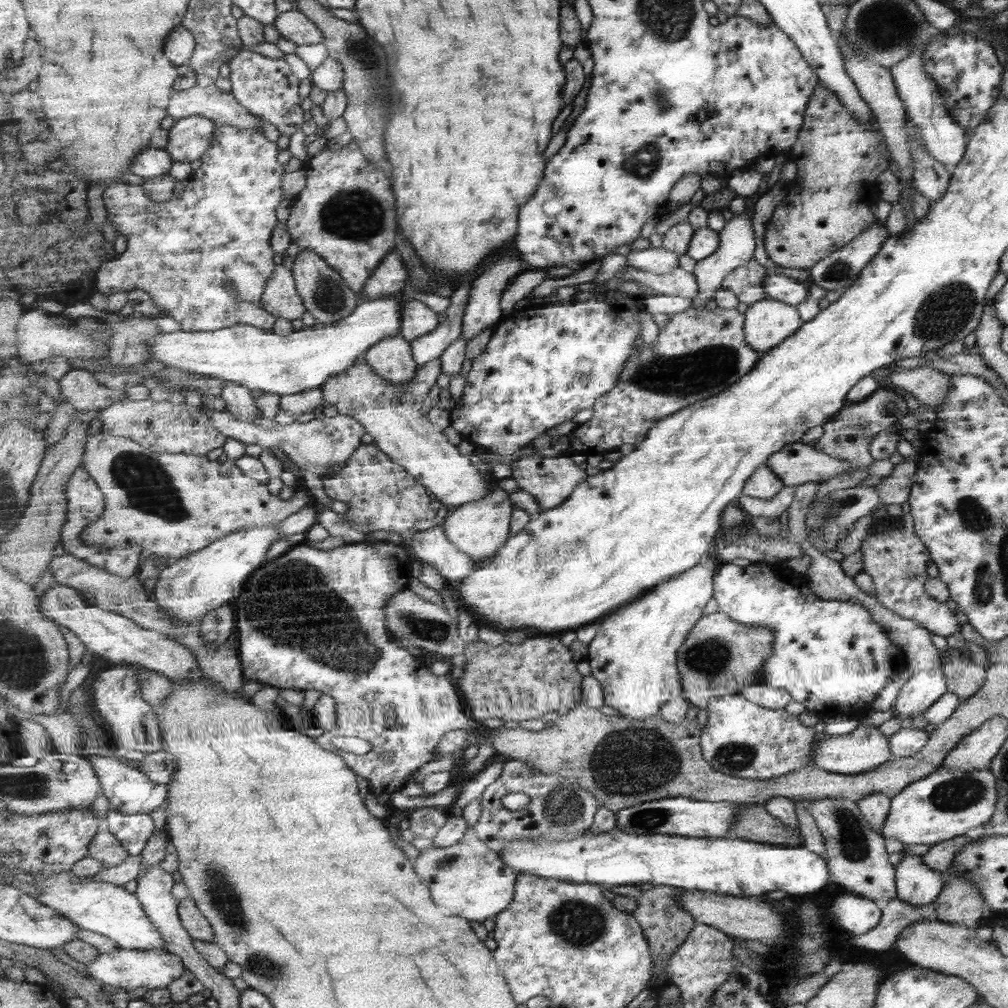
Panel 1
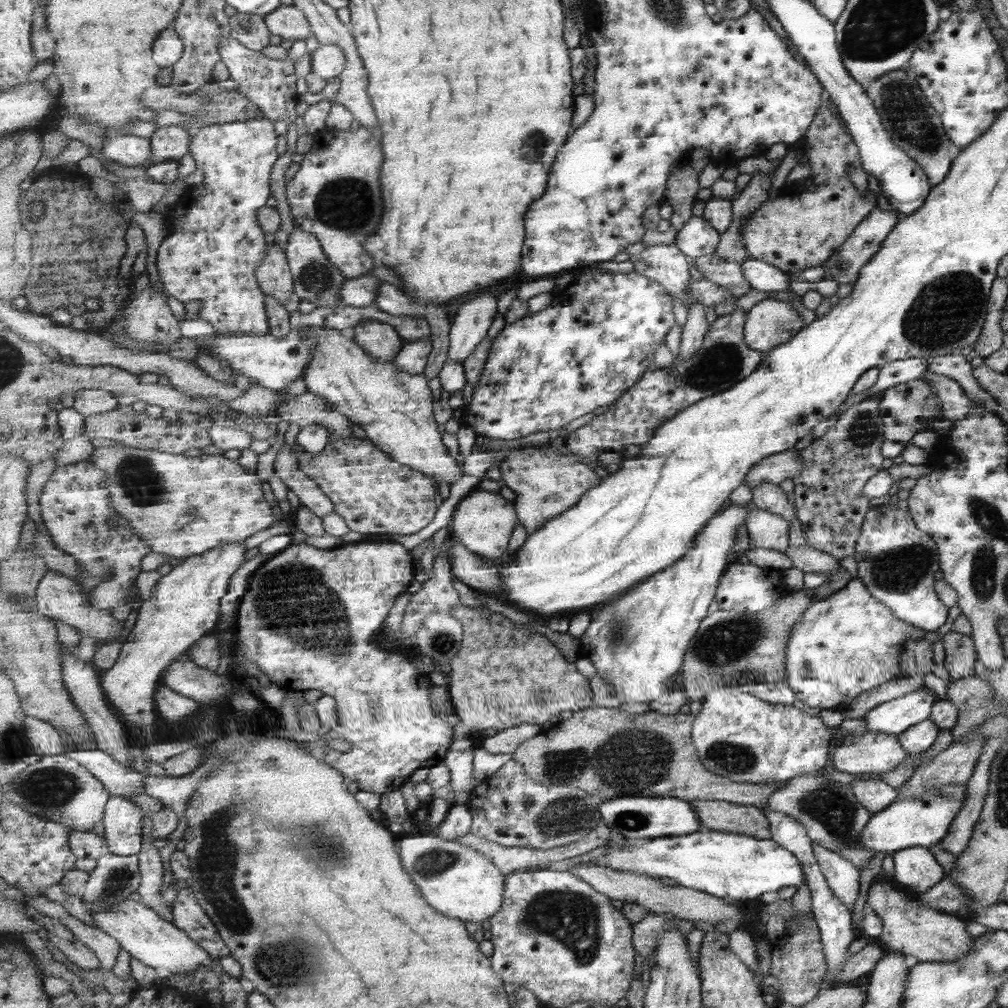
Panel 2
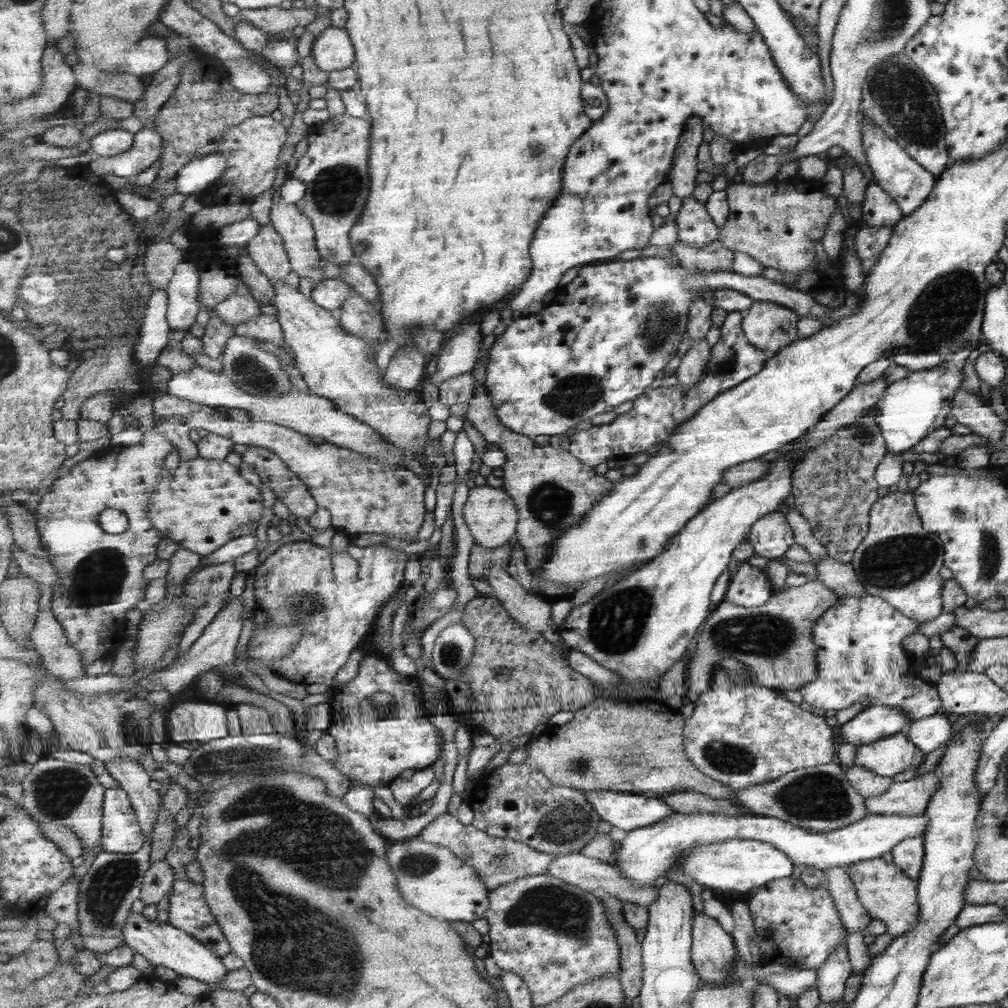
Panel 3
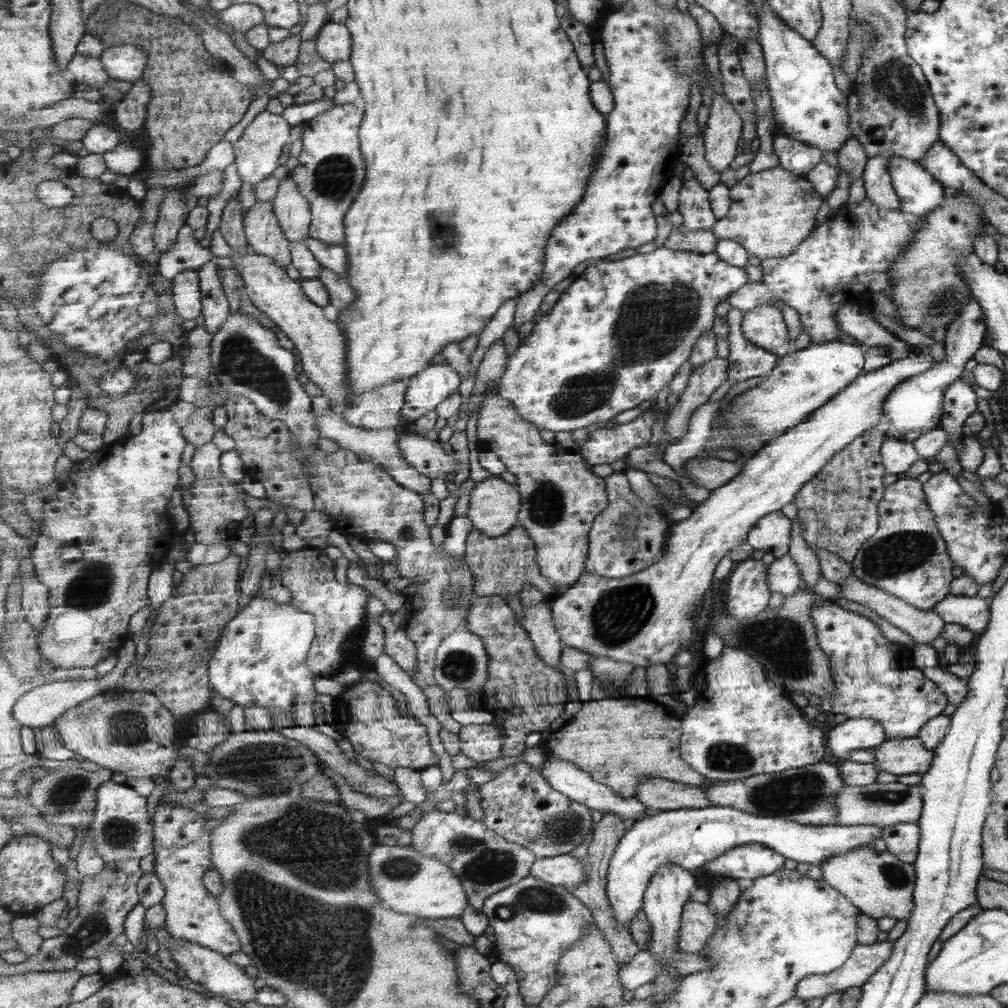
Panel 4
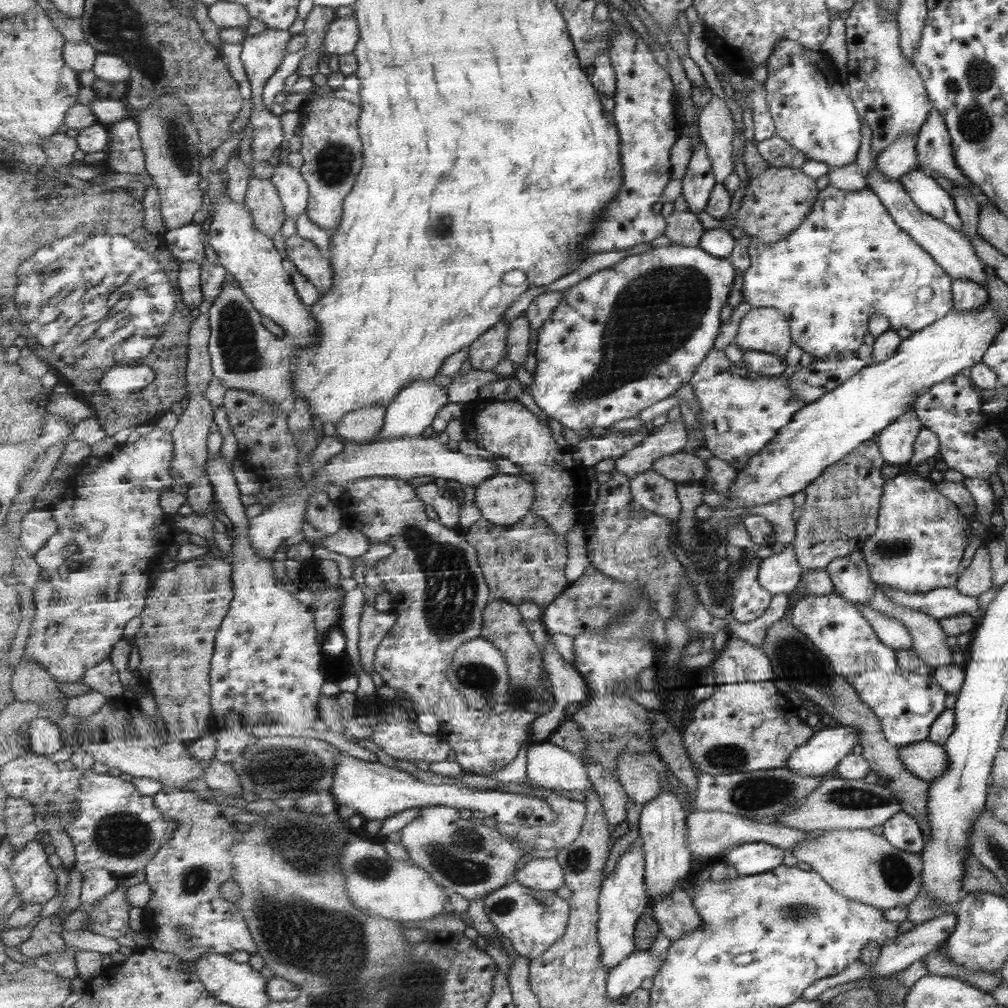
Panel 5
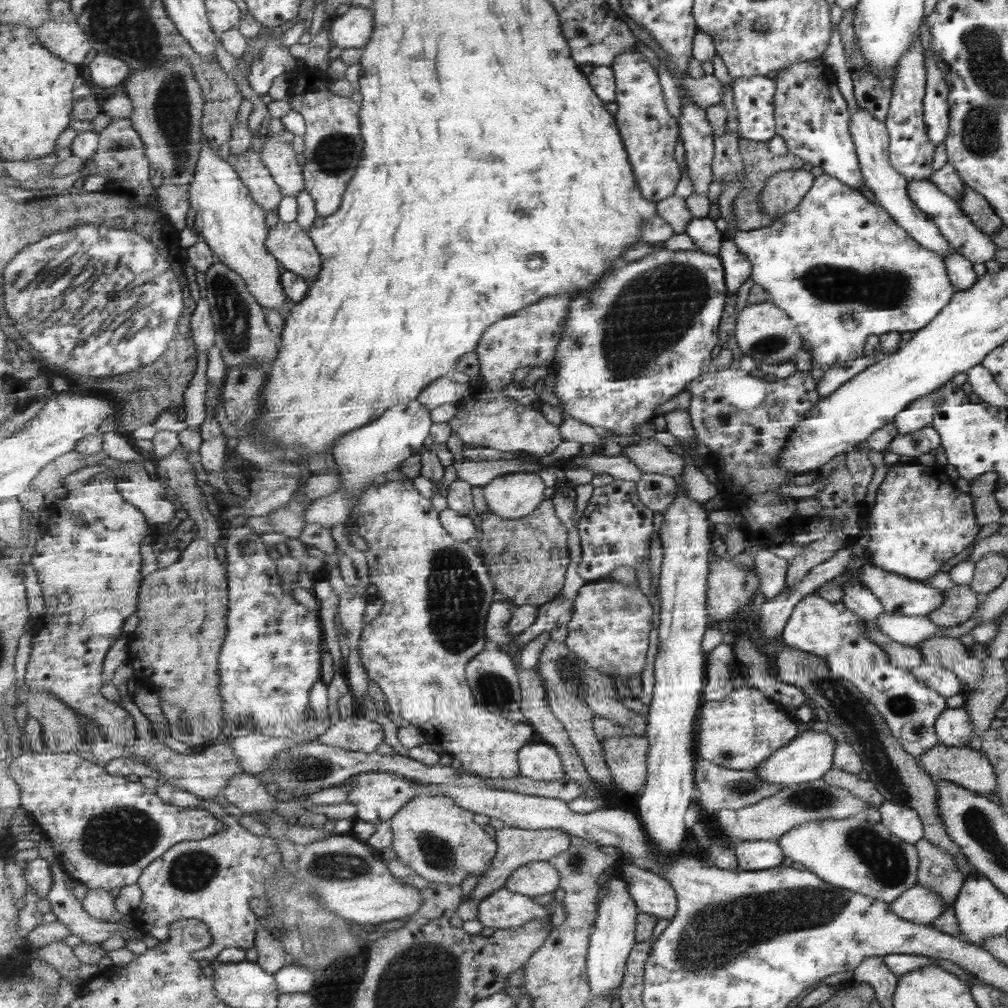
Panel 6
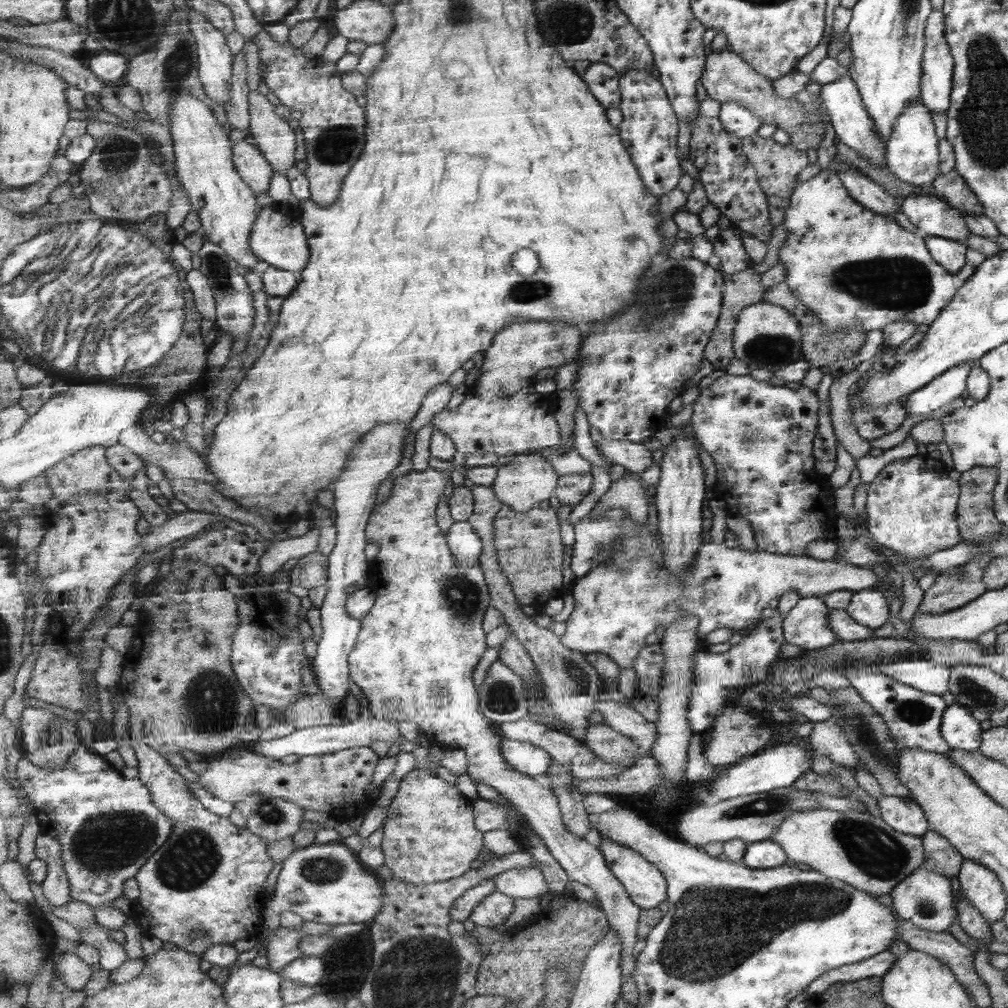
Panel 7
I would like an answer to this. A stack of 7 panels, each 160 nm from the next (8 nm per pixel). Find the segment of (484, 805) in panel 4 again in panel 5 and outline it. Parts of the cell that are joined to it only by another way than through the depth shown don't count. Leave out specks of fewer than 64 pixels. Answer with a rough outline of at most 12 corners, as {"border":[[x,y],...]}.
{"border":[[543,796],[558,819],[547,826],[498,823],[499,832],[534,850],[572,845],[588,817],[586,803]]}

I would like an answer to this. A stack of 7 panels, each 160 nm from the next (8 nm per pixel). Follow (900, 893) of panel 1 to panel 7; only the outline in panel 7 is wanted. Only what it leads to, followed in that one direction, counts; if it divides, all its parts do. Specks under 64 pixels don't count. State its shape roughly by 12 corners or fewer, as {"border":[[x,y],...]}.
{"border":[[881,796],[880,817],[901,834],[930,830],[909,797]]}

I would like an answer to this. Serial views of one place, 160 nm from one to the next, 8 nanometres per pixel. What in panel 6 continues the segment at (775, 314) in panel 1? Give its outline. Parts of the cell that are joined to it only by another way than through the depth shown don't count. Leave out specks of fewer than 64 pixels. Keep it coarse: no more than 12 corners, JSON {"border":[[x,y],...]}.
{"border":[[770,302],[747,304],[742,354],[780,365],[803,348],[796,323]]}

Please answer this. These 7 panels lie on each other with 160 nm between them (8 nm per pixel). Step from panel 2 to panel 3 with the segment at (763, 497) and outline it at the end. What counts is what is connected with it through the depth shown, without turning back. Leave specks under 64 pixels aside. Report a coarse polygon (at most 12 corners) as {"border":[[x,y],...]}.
{"border":[[782,504],[794,544],[803,547],[812,562],[827,556],[813,538],[810,524],[793,508]]}

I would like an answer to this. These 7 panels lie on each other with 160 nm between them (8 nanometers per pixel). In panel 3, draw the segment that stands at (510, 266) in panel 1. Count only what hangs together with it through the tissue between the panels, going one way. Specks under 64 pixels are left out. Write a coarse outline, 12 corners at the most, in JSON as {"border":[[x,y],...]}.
{"border":[[481,319],[456,330],[426,380],[471,373],[483,342]]}

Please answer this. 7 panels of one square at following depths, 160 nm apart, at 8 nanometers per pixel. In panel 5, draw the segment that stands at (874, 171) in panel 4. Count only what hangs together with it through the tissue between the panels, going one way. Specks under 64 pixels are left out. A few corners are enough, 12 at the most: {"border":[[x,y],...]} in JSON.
{"border":[[897,137],[876,156],[894,181],[918,168],[916,138]]}

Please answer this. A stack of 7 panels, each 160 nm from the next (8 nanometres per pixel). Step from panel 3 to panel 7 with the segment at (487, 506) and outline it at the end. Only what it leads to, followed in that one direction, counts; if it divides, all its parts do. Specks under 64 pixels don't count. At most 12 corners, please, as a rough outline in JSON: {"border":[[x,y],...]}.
{"border":[[517,455],[492,488],[527,512],[555,495],[560,475],[548,456]]}

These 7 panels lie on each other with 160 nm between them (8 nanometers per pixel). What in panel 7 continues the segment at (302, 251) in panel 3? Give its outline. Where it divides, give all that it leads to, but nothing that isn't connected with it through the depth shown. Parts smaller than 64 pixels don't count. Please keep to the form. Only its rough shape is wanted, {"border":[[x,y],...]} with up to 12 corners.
{"border":[[249,93],[250,135],[276,171],[297,162],[296,129],[277,101]]}

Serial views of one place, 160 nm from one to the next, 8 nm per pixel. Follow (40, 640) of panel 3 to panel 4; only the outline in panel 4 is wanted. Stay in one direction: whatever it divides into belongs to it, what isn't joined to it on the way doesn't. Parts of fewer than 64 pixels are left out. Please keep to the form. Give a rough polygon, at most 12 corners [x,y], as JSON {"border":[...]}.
{"border":[[38,577],[24,586],[26,620],[40,633],[50,611],[49,587]]}

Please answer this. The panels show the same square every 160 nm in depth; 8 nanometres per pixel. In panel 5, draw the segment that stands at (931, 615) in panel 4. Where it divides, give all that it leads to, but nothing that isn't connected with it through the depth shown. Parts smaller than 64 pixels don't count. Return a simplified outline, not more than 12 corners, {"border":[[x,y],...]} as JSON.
{"border":[[878,589],[868,604],[905,625],[929,667],[953,664],[938,620],[896,606]]}

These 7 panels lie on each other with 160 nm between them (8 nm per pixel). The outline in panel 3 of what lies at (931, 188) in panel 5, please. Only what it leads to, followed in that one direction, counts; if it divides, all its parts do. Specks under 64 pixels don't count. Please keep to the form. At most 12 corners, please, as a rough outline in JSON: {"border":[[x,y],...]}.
{"border":[[862,116],[867,175],[904,215],[936,177]]}

